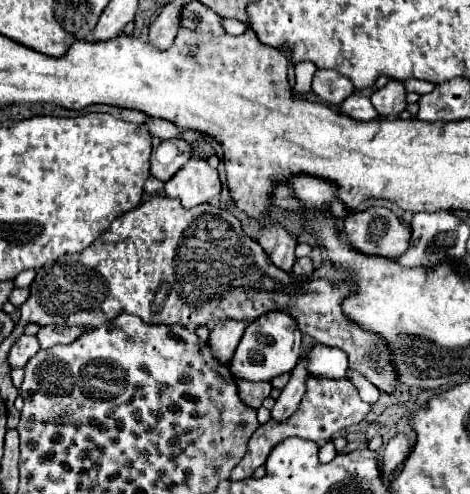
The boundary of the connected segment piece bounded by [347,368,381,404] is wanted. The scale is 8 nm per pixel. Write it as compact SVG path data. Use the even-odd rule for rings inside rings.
M351 368L347 370L347 380L357 388L361 400L367 402L367 404L375 404L377 398L381 396L381 392L379 392L365 376L361 376L359 372L355 372L355 370L351 370Z

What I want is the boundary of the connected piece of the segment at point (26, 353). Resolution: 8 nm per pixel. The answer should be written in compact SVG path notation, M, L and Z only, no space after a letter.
M23 334L15 342L15 346L11 348L11 352L9 352L9 364L11 364L11 368L23 368L33 358L33 354L37 354L37 352L39 352L37 336Z

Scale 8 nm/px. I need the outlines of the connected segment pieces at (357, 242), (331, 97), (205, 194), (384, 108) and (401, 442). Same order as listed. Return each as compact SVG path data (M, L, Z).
M371 208L345 218L347 242L361 254L397 258L409 248L409 228L387 208Z
M317 70L313 78L313 92L327 104L341 106L345 98L349 98L355 88L347 76L341 76L333 70Z
M191 158L185 166L165 182L165 194L169 198L179 198L185 208L209 202L213 196L219 196L221 180L215 168L205 160Z
M391 80L387 86L383 86L381 90L377 90L371 96L371 102L373 102L375 110L379 112L379 116L397 118L407 108L405 96L407 96L407 92L405 92L403 82Z
M397 434L389 440L389 444L385 446L383 458L381 458L381 478L387 478L389 474L395 472L395 468L399 464L403 464L403 460L409 454L409 440L403 434Z

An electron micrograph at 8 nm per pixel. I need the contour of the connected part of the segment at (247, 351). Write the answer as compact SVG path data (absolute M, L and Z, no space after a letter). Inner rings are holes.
M269 312L259 320L247 324L245 334L229 362L229 370L235 378L243 378L249 382L271 382L275 376L289 374L295 368L297 360L301 358L301 342L303 334L289 314Z

